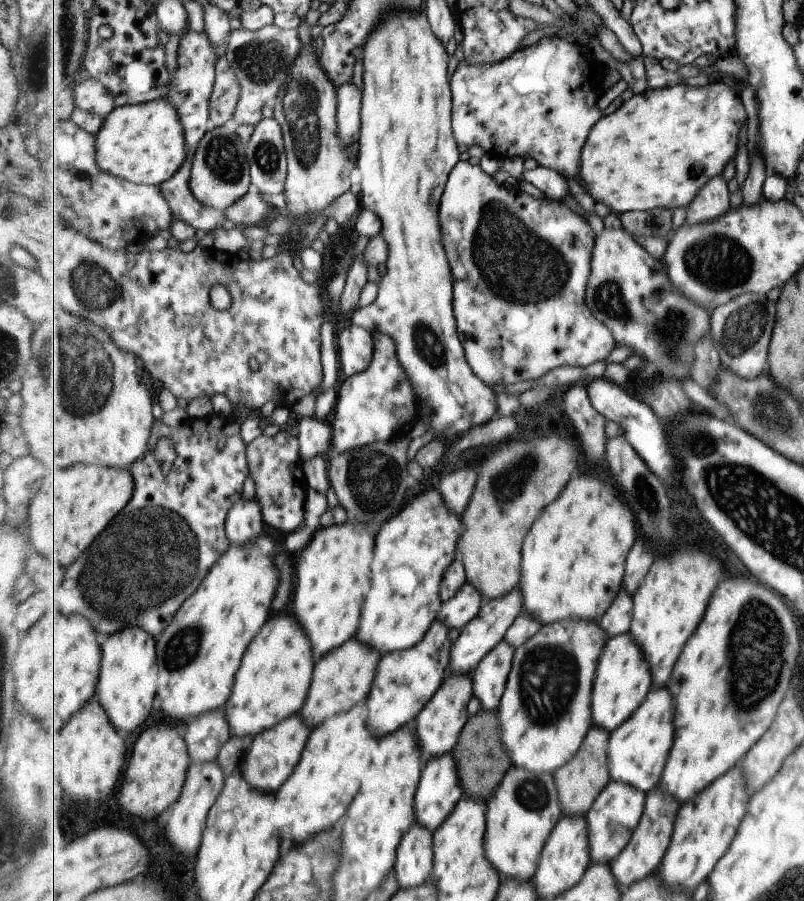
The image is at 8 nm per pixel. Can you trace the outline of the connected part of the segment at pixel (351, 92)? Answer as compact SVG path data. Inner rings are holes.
M351 82L339 86L339 108L337 120L339 122L339 138L345 146L351 146L353 140L360 139L362 91Z

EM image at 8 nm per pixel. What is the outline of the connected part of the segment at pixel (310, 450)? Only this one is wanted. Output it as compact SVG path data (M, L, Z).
M305 417L300 421L298 430L300 454L304 462L322 456L331 448L334 428L327 420Z

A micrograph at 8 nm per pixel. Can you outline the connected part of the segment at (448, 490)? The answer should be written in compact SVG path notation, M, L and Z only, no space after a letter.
M463 468L457 472L451 472L443 478L441 494L445 504L451 508L451 512L462 516L467 510L471 497L475 492L477 474L471 468Z

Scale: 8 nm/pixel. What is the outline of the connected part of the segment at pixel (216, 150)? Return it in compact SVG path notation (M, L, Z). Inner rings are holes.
M230 125L208 131L196 150L191 171L191 190L199 202L225 213L247 194L252 176L246 147L247 144Z

